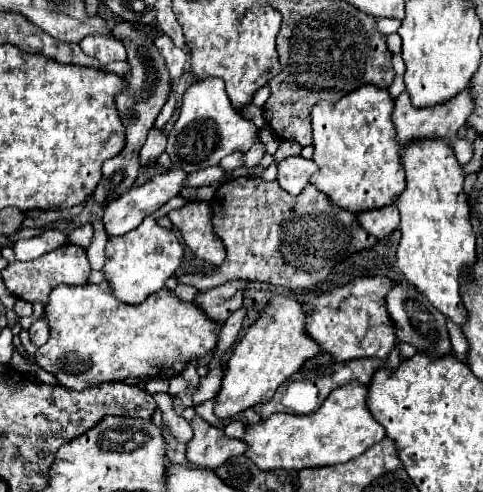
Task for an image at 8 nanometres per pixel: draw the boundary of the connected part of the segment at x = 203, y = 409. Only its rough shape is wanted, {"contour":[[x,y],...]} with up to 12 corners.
{"contour":[[215,400],[195,407],[197,415],[217,428],[224,428],[214,414]]}

